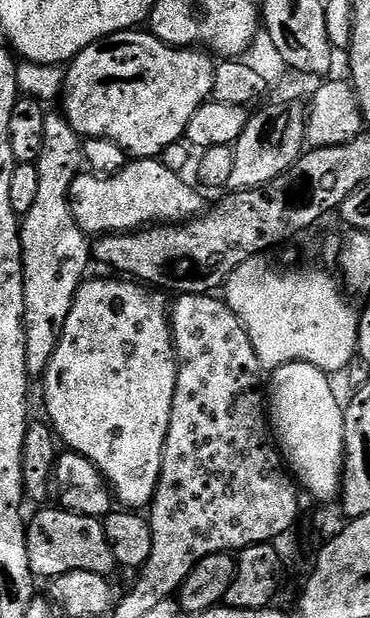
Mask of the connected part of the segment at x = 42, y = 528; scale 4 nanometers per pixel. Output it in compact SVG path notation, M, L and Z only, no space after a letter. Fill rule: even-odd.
M51 506L39 509L32 519L30 516L27 523L29 565L34 575L40 580L47 579L46 581L53 581L58 575L74 571L92 571L98 575L114 576L117 564L113 549L109 549L102 522L88 515L79 515L75 511ZM47 509L48 511L43 511Z

